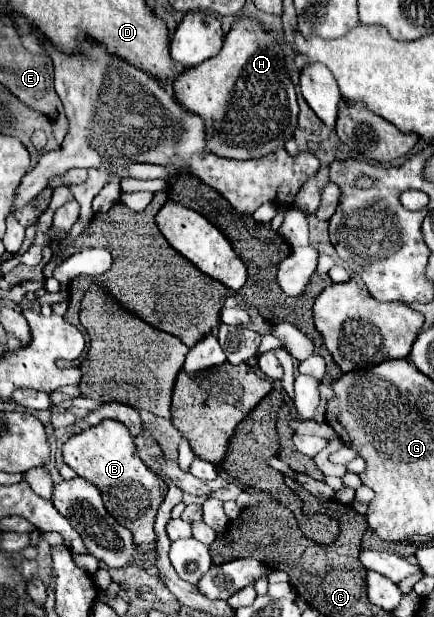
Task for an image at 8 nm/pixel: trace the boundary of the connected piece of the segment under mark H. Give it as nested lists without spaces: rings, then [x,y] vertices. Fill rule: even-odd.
[[[235,21],[219,55],[197,69],[183,71],[173,81],[175,101],[205,121],[207,151],[237,161],[269,155],[293,137],[297,129],[297,97],[283,63],[281,39],[267,35],[257,21]],[[233,91],[233,95],[231,95]]]

